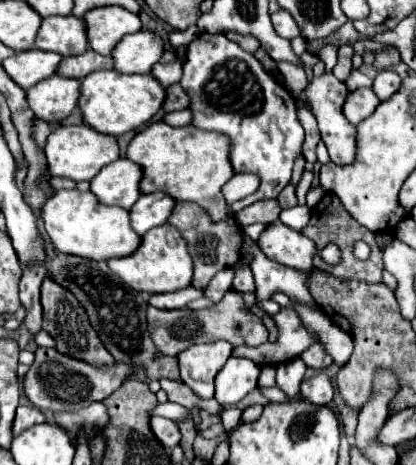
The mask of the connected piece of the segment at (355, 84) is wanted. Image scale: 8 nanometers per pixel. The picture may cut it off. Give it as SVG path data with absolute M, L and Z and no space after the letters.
M354 69L350 76L345 81L349 91L354 91L360 87L371 87L373 80L361 73L359 70Z

